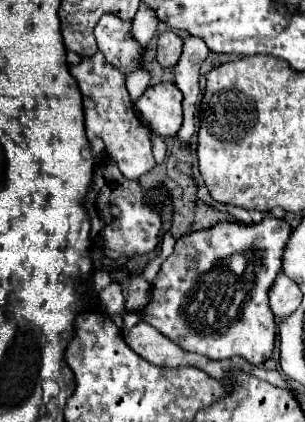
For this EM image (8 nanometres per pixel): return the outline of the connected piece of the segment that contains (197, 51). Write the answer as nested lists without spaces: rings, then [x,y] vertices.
[[[184,37],[184,51],[178,63],[174,67],[176,86],[184,93],[184,123],[180,129],[180,139],[188,145],[192,133],[194,133],[194,113],[196,113],[196,101],[198,101],[198,77],[200,67],[208,55],[208,47],[198,37]]]

